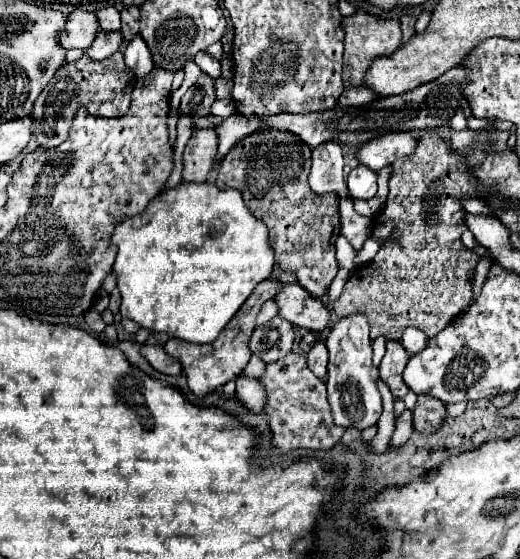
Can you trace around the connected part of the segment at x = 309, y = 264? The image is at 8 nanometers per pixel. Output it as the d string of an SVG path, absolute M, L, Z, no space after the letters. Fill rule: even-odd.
M254 132L236 144L220 162L218 188L240 190L248 210L270 228L276 262L282 272L294 272L314 296L326 296L336 272L334 242L340 236L338 194L314 194L308 186L310 146L290 132Z

